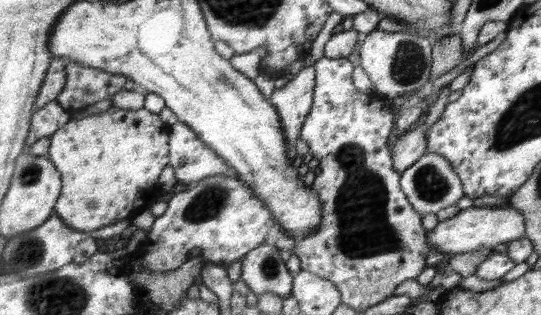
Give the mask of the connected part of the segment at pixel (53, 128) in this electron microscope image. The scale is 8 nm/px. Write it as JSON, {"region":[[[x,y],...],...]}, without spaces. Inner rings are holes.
{"region":[[[58,101],[51,102],[49,106],[37,111],[31,133],[27,138],[25,153],[29,153],[29,150],[41,139],[55,135],[70,119],[71,114],[65,111]]]}

